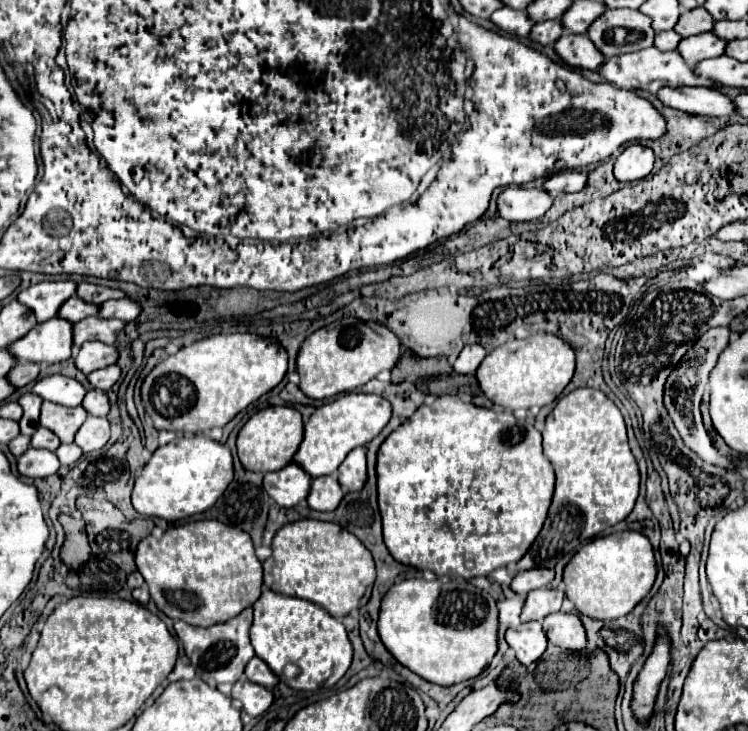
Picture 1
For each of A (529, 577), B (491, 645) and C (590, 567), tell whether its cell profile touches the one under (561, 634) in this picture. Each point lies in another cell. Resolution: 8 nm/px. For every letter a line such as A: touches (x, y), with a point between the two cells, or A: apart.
A: apart
B: apart
C: touches (570, 612)

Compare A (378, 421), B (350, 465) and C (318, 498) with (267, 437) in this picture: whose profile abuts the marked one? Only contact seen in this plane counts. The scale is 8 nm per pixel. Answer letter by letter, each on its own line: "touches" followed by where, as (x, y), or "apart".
A: touches (301, 442)
B: apart
C: apart

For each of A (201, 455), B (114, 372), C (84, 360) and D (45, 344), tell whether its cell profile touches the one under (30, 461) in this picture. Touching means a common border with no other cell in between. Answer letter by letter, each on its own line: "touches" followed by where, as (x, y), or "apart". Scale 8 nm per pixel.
A: apart
B: apart
C: apart
D: apart

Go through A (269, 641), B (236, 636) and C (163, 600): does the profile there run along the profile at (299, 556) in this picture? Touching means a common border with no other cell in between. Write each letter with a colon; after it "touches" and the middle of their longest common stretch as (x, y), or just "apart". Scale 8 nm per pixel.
A: touches (305, 600)
B: apart
C: touches (262, 575)

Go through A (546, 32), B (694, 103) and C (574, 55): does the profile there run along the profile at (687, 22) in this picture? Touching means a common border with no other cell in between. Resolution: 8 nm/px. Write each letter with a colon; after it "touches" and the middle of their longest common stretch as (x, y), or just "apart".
A: apart
B: apart
C: apart

